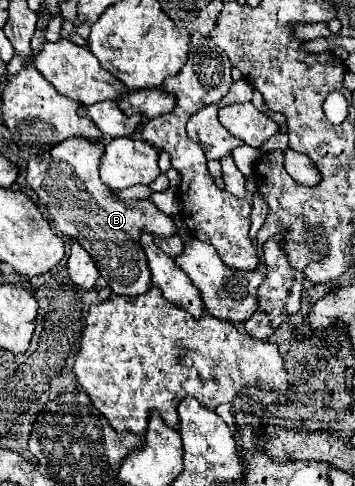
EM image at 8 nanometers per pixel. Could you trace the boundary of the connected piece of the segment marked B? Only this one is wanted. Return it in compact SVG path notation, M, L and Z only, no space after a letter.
M63 140L63 144L57 144L41 156L29 158L27 184L47 208L55 228L63 236L79 240L91 254L109 288L121 296L139 296L151 288L151 274L139 246L139 232L145 230L167 238L177 234L177 228L151 200L121 200L103 184L99 176L99 158L103 150L103 140L99 140L99 144L95 144L95 140Z

